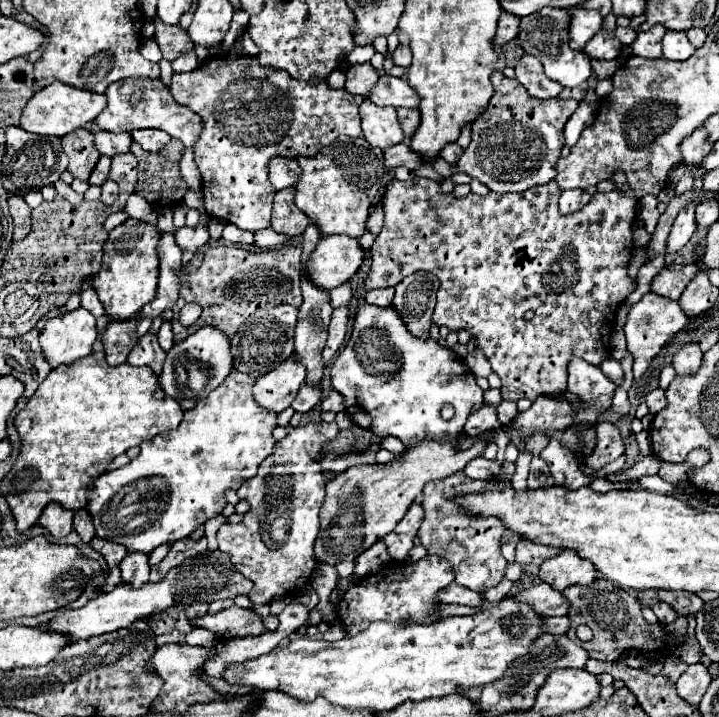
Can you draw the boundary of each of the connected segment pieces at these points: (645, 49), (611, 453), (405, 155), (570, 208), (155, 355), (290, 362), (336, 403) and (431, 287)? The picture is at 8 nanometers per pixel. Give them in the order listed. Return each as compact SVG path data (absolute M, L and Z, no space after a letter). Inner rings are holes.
M654 25L648 31L638 31L632 47L632 53L638 57L646 57L646 59L658 59L662 57L662 37L664 37L666 29L664 25Z
M598 421L594 425L594 431L596 431L596 445L594 445L592 453L590 455L584 455L582 459L584 459L584 465L588 469L598 471L604 465L608 465L610 461L614 461L620 455L624 455L626 445L622 441L620 431L610 421Z
M398 143L398 145L392 145L392 147L384 149L384 159L386 159L390 169L404 165L404 167L416 171L424 163L424 157L416 151L412 151L410 145L406 145L406 143Z
M568 189L568 191L562 191L558 207L560 207L562 215L568 215L568 213L574 213L574 211L582 209L588 201L590 201L590 195L586 191L582 191L582 189Z
M146 333L144 337L140 337L138 345L128 355L130 365L136 365L136 367L148 365L156 375L160 375L164 359L166 359L166 351L158 345L158 337L154 333Z
M292 355L270 373L258 377L254 385L254 397L260 401L260 405L264 405L264 409L280 413L294 401L304 377L304 365Z
M330 391L328 397L320 403L320 407L322 407L322 411L334 411L334 413L338 413L338 411L346 409L346 401L344 401L344 397L340 397L340 393Z
M426 271L412 273L396 285L394 307L404 317L408 331L416 333L418 337L428 337L432 313L436 307L436 289L438 281Z

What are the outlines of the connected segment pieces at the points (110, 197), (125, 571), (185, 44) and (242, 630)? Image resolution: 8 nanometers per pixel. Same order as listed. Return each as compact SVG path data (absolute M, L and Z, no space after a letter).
M108 179L108 181L102 185L102 197L100 197L100 201L102 201L104 205L112 205L116 199L118 199L118 185Z
M134 551L128 553L122 561L120 561L120 569L122 569L122 579L134 583L136 587L144 585L148 581L148 573L150 573L150 565L148 565L148 555Z
M156 17L156 33L154 33L156 43L162 49L164 59L172 61L176 59L180 53L192 49L192 43L188 41L188 33L182 31L178 25L166 25L164 21L160 21L160 17Z
M228 607L214 615L198 617L192 625L204 627L212 631L218 637L244 637L244 635L260 635L264 633L264 623L254 609L242 609L242 607Z

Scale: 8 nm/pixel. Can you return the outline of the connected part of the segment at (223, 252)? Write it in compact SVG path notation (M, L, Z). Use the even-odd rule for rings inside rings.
M292 243L280 249L272 251L246 251L242 247L226 247L226 245L212 245L204 251L198 251L188 265L182 267L180 275L180 297L178 303L174 305L174 317L172 317L172 327L174 327L174 339L182 341L184 337L192 335L196 329L204 325L216 325L220 331L224 331L228 337L238 331L238 327L246 321L248 315L252 315L258 309L290 303L294 307L300 307L300 255L302 255L302 245ZM186 303L198 303L202 307L200 319L184 327L178 321L178 313Z

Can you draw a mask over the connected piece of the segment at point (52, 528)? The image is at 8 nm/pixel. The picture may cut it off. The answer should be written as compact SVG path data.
M50 503L50 505L42 511L38 523L40 523L42 527L46 527L52 535L56 535L56 537L66 537L66 535L72 531L72 517L74 517L74 511L62 509L60 503Z

